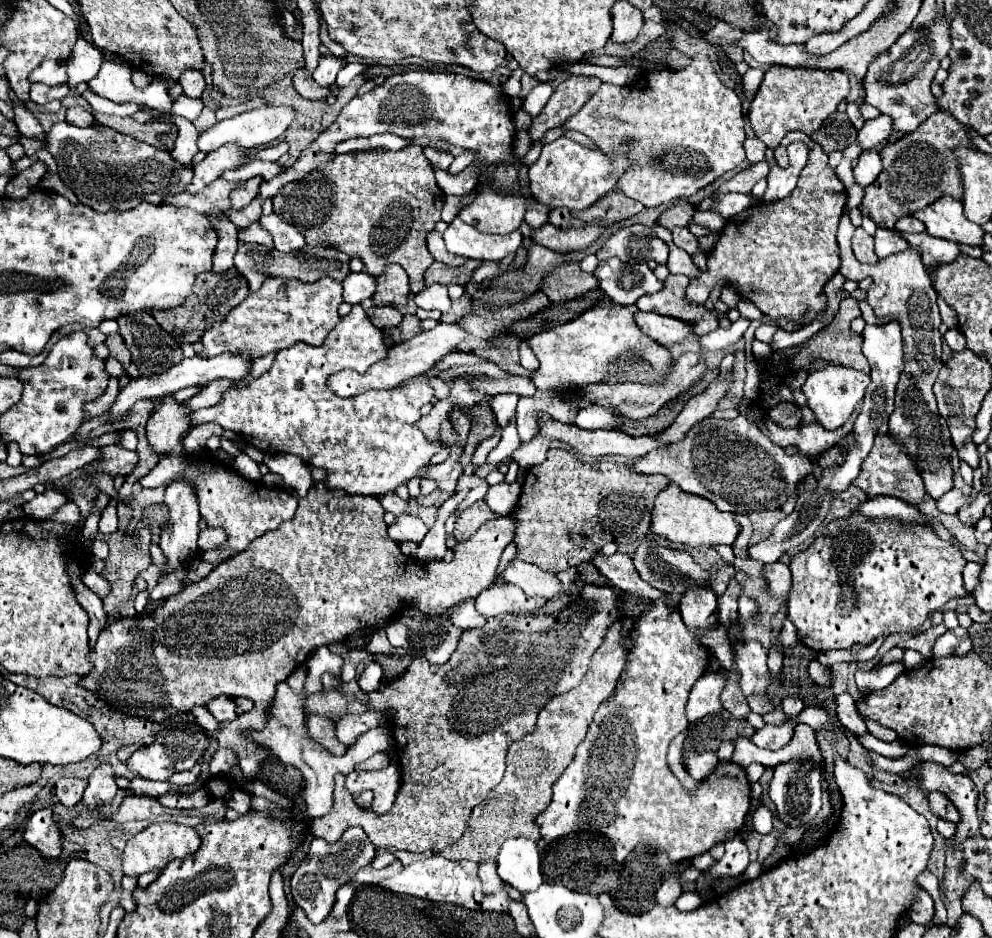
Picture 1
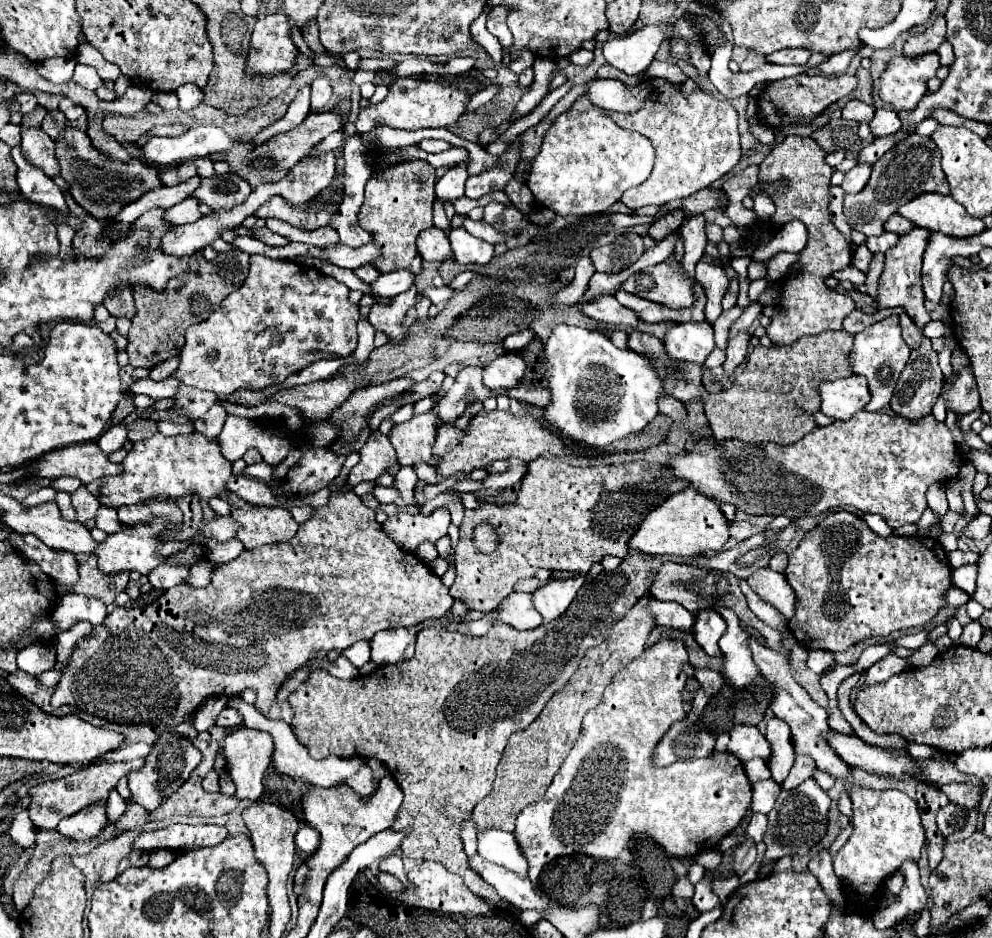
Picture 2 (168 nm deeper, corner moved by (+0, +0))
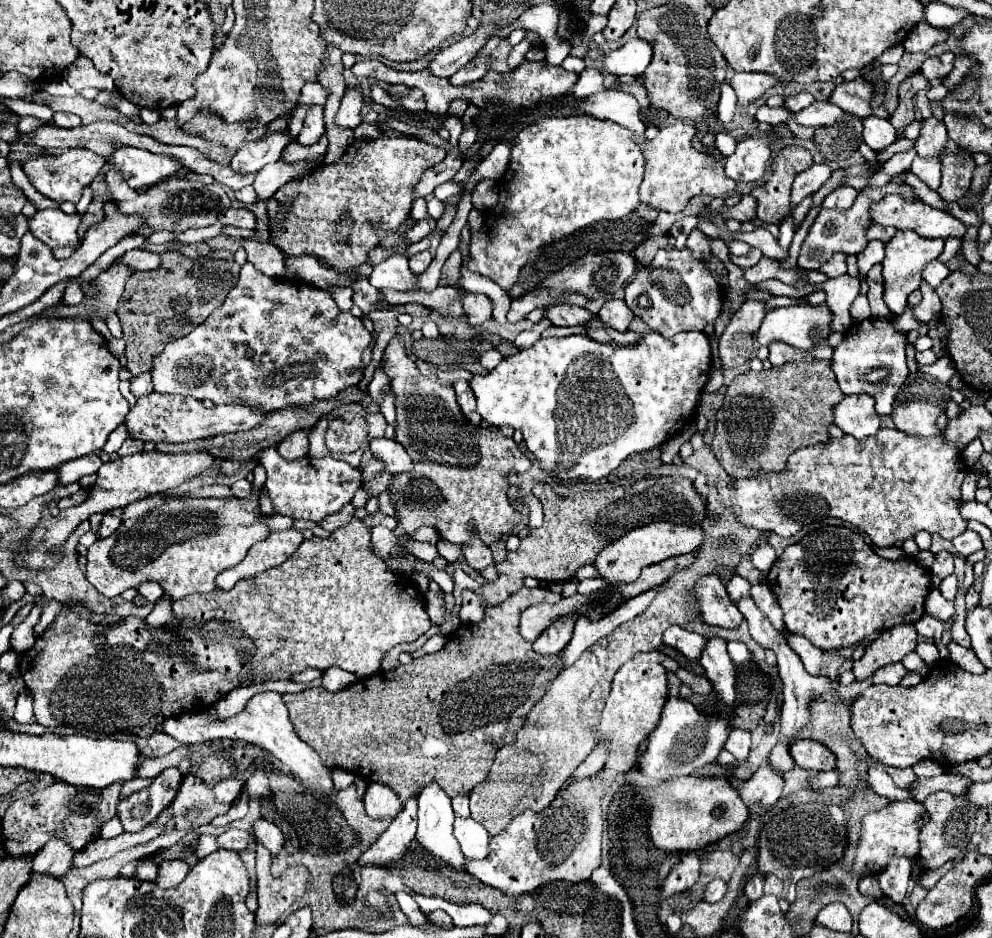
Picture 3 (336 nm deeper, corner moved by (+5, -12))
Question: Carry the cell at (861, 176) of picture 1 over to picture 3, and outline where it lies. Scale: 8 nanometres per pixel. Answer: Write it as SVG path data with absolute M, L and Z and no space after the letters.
M839 186L837 190L833 190L829 196L825 196L823 208L835 208L835 210L847 210L853 206L853 200L857 198L857 190L851 186Z

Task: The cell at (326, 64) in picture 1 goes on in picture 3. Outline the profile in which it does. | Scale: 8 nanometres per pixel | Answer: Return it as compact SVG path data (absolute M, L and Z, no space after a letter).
M311 104L309 110L307 110L307 118L305 118L303 130L301 130L301 134L297 136L297 142L301 142L301 144L315 144L323 134L325 134L323 106Z

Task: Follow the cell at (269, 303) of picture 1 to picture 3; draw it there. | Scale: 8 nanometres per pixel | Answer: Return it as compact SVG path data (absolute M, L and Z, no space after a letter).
M247 262L245 266L241 266L241 276L237 286L227 294L225 302L199 326L195 328L191 334L187 334L185 338L179 338L175 342L165 344L163 352L159 356L155 356L153 360L153 384L157 392L165 392L165 394L181 394L181 396L193 396L197 400L211 400L213 404L245 404L257 410L279 410L283 406L289 404L311 404L313 400L327 400L333 398L337 392L341 392L343 388L355 386L359 384L359 380L363 378L361 374L361 352L363 348L371 342L371 334L365 330L361 318L355 318L351 312L343 312L339 310L339 306L333 302L331 294L327 290L321 290L317 286L311 286L303 280L287 280L287 278L271 278L261 274L251 262Z

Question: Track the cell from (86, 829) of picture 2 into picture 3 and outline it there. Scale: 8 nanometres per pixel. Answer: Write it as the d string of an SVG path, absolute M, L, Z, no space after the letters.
M53 838L49 840L33 858L33 872L41 874L51 874L55 878L65 876L73 868L73 856L77 854L75 848L69 848L65 840Z

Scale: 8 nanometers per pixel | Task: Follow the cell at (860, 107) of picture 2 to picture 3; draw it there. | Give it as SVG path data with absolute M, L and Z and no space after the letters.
M813 102L805 110L795 114L795 122L801 126L833 126L847 118L847 112L827 102Z

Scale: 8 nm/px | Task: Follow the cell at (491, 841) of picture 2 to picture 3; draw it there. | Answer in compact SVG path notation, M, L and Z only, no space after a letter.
M455 818L455 838L461 844L461 850L471 860L485 860L489 856L489 832L475 822L473 818Z

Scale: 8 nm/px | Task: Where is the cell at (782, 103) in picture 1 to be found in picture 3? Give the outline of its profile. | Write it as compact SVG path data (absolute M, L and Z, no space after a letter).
M863 78L837 84L837 88L833 90L833 94L829 98L831 104L835 104L859 118L867 118L871 114L869 100L871 100L871 86Z

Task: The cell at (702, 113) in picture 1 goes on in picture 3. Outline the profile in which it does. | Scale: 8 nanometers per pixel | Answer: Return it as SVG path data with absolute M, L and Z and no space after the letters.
M681 122L659 128L659 134L653 140L645 138L645 134L633 136L637 146L645 154L645 178L639 188L641 204L655 210L681 212L693 196L711 194L725 198L735 190L735 182L725 176L723 164L713 156L693 148L695 136L697 136L697 128Z

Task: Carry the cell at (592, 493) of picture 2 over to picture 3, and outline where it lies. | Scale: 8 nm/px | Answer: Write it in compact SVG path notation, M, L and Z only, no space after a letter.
M649 476L635 480L627 486L605 488L605 490L579 490L561 496L551 484L535 482L533 494L543 504L543 526L533 528L519 544L515 552L507 552L507 558L495 564L497 580L485 580L485 584L475 590L485 608L501 604L507 596L523 586L527 576L541 582L567 582L575 578L583 564L595 564L601 548L619 540L623 534L637 526L651 522L677 522L677 524L701 524L705 518L705 502L691 486L691 480L683 476Z

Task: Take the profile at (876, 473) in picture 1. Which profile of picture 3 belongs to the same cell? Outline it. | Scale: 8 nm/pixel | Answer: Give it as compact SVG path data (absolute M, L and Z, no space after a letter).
M941 410L941 416L937 418L937 426L939 426L937 436L923 438L923 436L903 434L897 428L879 428L875 436L863 440L855 440L853 436L843 436L843 438L827 440L825 444L799 448L789 456L787 468L783 472L767 474L761 470L759 476L755 478L745 478L745 480L733 478L731 484L719 480L715 484L717 494L719 500L733 510L733 514L741 524L759 530L771 530L783 538L793 536L805 524L833 516L865 532L877 546L893 546L897 540L913 538L919 530L927 530L931 534L937 532L943 538L953 540L955 536L967 530L967 520L963 520L959 514L959 506L963 502L959 488L967 474L967 466L961 460L959 450L951 446L945 438L947 422L949 422L947 412Z

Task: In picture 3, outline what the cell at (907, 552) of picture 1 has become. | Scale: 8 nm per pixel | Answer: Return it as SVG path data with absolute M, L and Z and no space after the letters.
M823 526L809 532L803 540L787 546L785 552L775 560L769 570L767 584L777 596L783 610L783 620L787 632L795 636L805 636L813 646L823 652L841 650L849 646L863 644L869 636L891 630L897 624L915 624L925 608L925 598L931 590L931 572L921 568L917 558L905 556L897 562L885 560L873 552L865 538L845 526Z

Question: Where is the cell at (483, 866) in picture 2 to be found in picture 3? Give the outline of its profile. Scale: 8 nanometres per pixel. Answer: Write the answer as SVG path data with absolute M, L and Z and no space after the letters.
M429 784L423 788L423 792L417 798L419 802L419 828L417 828L417 844L433 854L435 858L441 858L447 866L451 866L457 872L465 872L465 856L459 848L457 838L453 836L453 808L451 808L451 798L437 786L437 784Z

